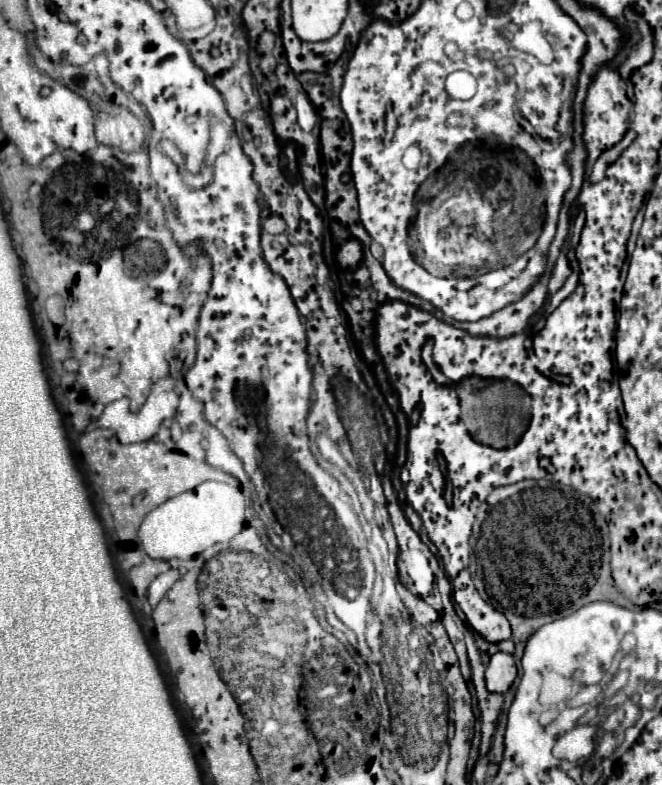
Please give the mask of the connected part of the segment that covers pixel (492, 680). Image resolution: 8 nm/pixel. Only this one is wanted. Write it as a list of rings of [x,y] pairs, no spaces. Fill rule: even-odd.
[[[494,653],[486,665],[486,687],[492,693],[506,693],[516,679],[516,663],[510,653]]]

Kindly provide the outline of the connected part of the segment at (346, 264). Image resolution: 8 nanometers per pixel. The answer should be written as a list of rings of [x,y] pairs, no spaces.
[[[348,239],[346,243],[340,245],[338,249],[338,265],[342,269],[348,269],[348,271],[354,271],[358,267],[358,263],[362,261],[362,245],[358,239]]]

